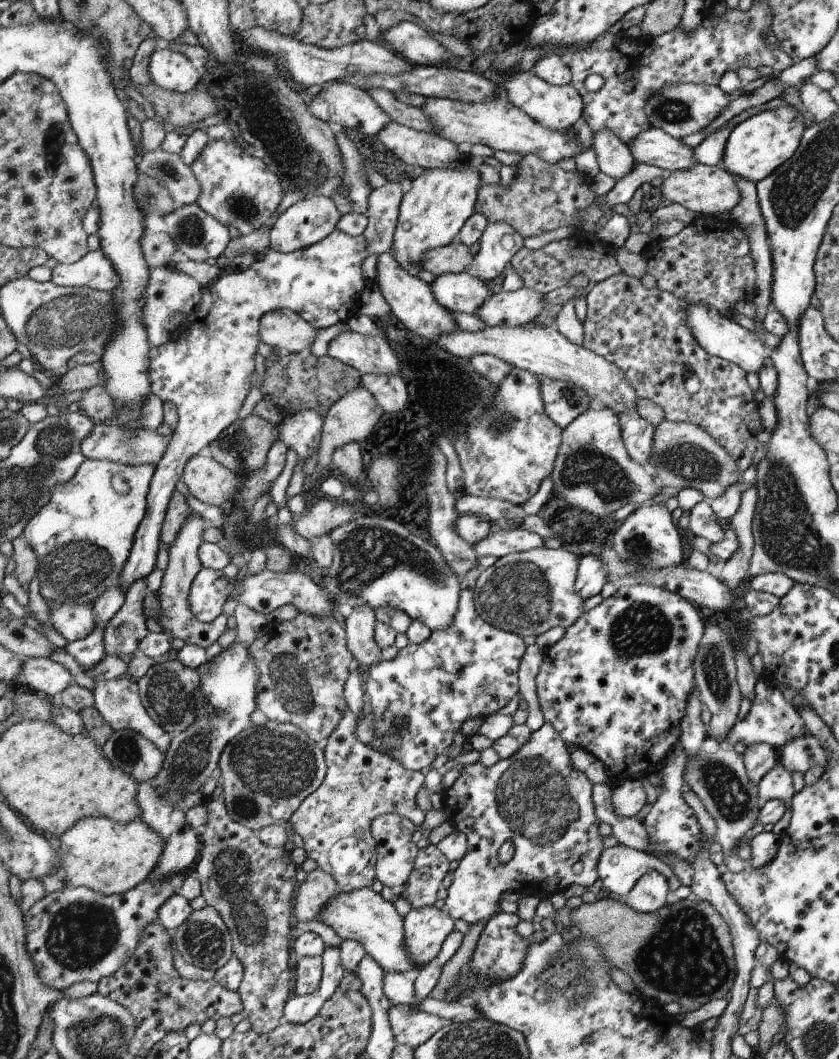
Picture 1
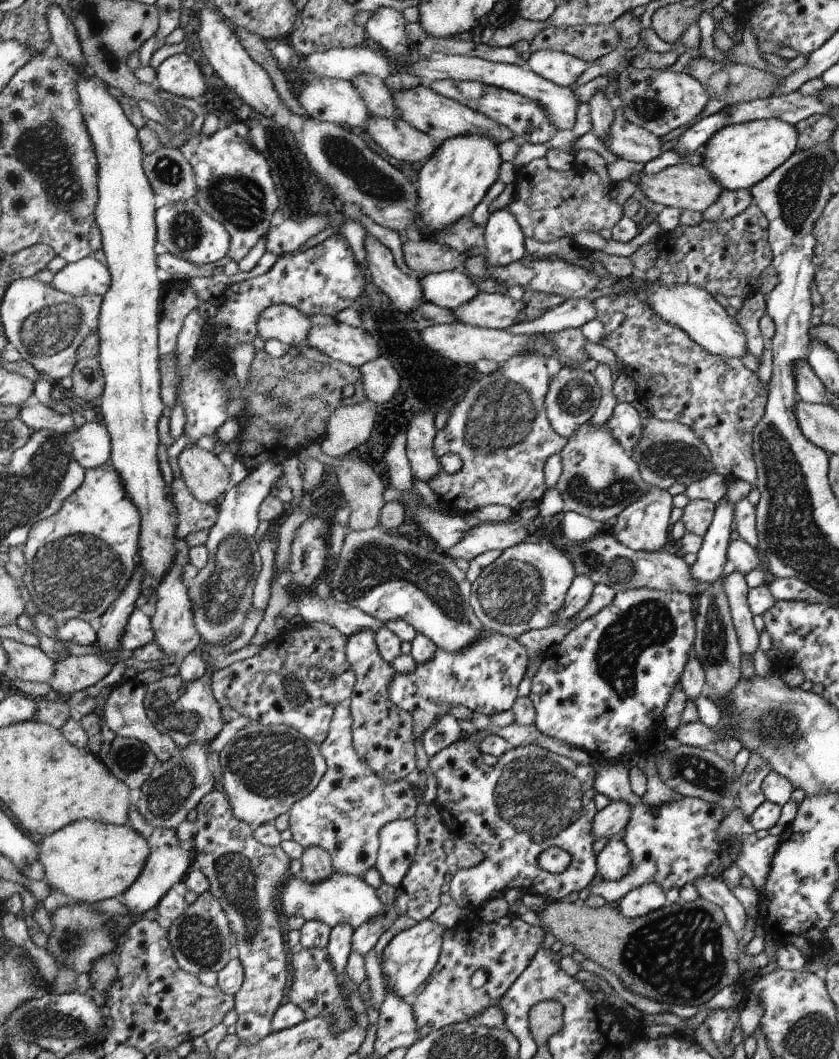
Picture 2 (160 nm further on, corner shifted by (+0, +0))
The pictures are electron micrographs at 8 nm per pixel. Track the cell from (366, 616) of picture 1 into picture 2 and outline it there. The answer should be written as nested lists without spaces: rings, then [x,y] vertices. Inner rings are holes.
[[[362,630],[347,637],[347,660],[351,662],[355,672],[355,687],[351,702],[352,721],[354,722],[354,746],[360,760],[368,762],[368,766],[382,780],[401,780],[416,768],[414,717],[412,713],[402,710],[390,702],[388,686],[394,678],[394,670],[390,663],[379,655],[375,644],[375,633]]]

